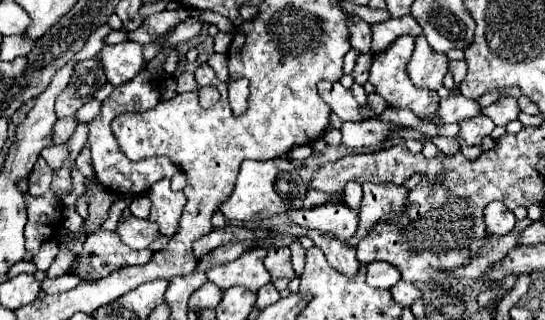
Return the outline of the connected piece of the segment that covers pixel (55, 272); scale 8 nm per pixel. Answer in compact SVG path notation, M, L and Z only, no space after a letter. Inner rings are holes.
M60 247L60 251L58 251L58 255L56 255L54 263L50 265L50 269L46 271L46 275L48 275L48 277L58 277L58 275L68 273L70 265L74 263L74 259L76 259L76 255L74 255L72 251L68 251L68 249L62 249L62 247Z

